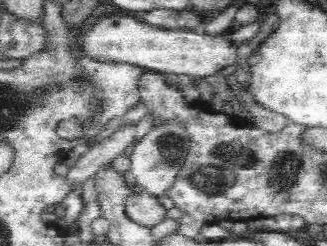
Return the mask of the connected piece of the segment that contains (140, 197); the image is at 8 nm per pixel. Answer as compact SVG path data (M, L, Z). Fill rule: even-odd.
M147 192L131 193L125 200L125 217L131 223L151 229L163 222L166 209L157 198Z

